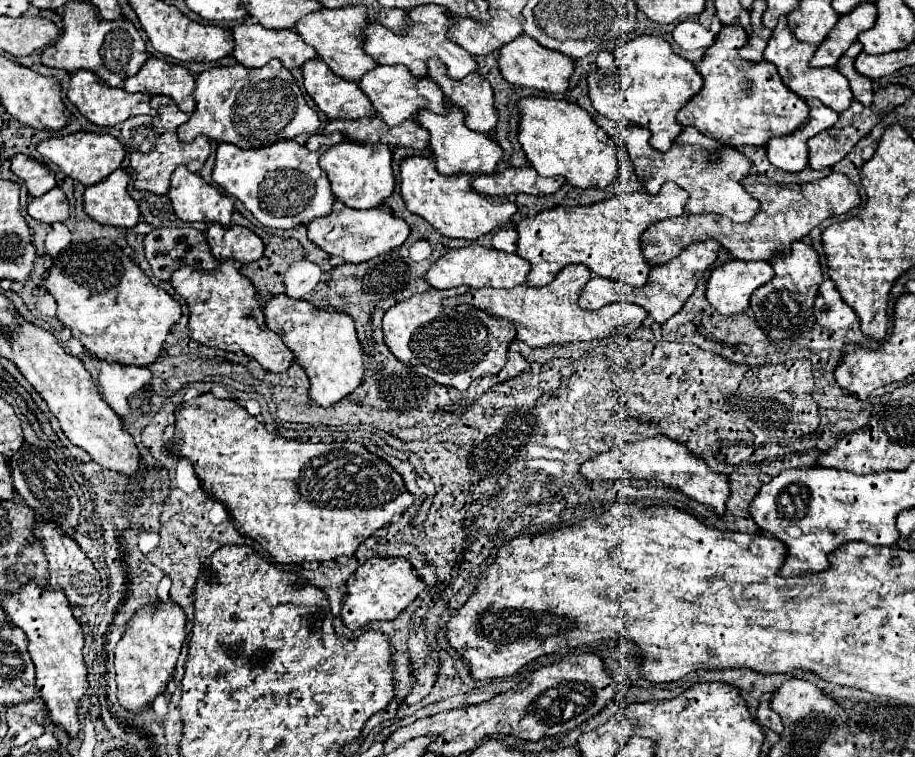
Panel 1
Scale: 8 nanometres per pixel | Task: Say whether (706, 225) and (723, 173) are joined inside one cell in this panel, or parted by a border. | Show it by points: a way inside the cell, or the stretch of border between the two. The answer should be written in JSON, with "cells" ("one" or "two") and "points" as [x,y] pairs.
{"cells":"two","points":[[691,214],[719,215],[730,218],[736,223],[750,222],[759,214],[761,209],[759,200],[751,196],[742,185],[743,178],[751,174]]}

